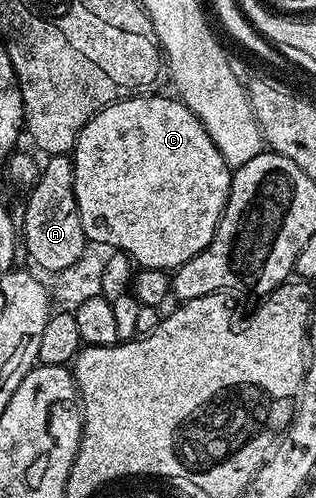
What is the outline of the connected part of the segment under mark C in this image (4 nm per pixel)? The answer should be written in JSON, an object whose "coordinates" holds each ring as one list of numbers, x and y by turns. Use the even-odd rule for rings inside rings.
{"coordinates":[[147,93,135,95,132,99,125,99,119,103,113,103,105,107,100,113,96,113,84,125,84,129,79,133,77,141,74,143,72,158,74,161,74,192,76,193,76,209,80,209,80,225,84,229,87,240,91,244,107,243,114,247,121,254,129,257,139,268,151,267,152,269,177,269,182,267,192,257,196,257,212,241,212,237,218,228,218,222,222,216,222,210,226,207,226,202,230,196,230,177,232,169,224,161,220,149,208,137,204,125,182,103,181,98,165,99,158,93]]}

